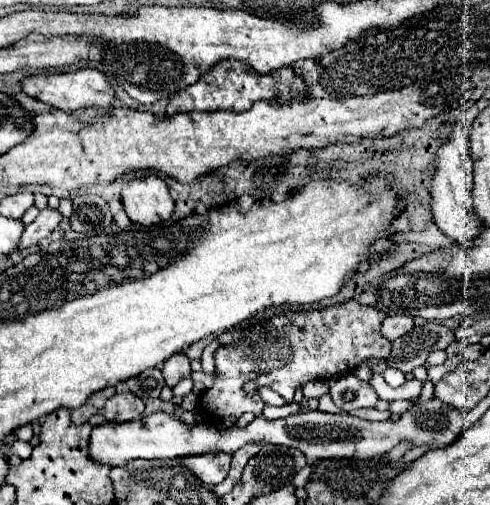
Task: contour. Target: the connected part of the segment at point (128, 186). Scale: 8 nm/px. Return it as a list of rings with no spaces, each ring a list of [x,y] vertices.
[[[142,175],[124,183],[122,205],[128,217],[138,225],[156,225],[170,219],[174,201],[160,175]]]

